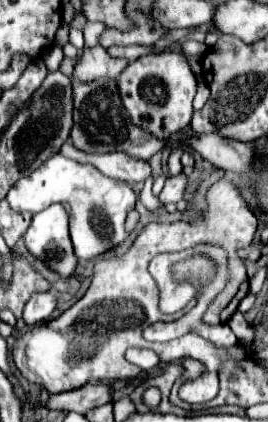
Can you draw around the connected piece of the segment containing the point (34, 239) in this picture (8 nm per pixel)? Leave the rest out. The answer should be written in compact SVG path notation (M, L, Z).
M51 204L37 212L23 242L27 250L45 262L59 278L73 276L79 260L69 238L69 216L61 204Z

